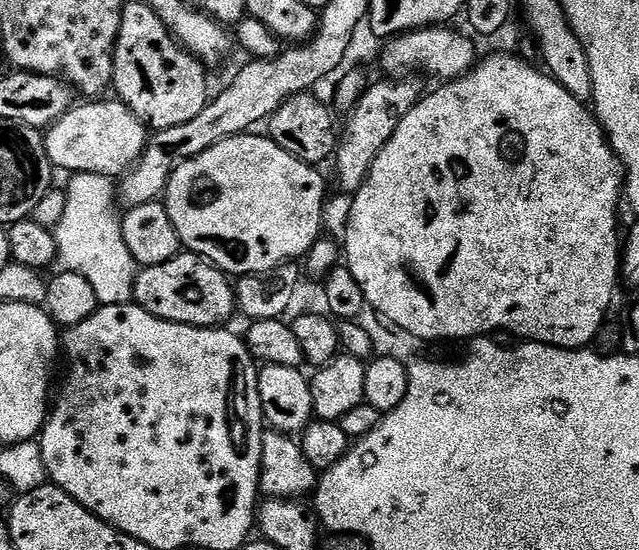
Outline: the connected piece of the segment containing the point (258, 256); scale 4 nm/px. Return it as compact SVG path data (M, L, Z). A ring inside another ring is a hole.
M246 133L244 135L236 135L235 137L227 137L223 141L211 145L211 149L207 149L187 161L183 161L173 171L163 196L165 208L171 217L171 225L175 225L175 229L181 238L182 248L186 252L200 255L202 259L209 260L214 267L221 268L222 271L233 277L265 275L267 272L276 269L281 263L300 260L309 254L309 250L323 235L321 218L325 215L325 179L317 172L320 170L312 163L299 161L299 157L291 157L291 153L287 153L287 149L279 149L279 145L275 145L275 141L270 139L268 134L257 134Z

